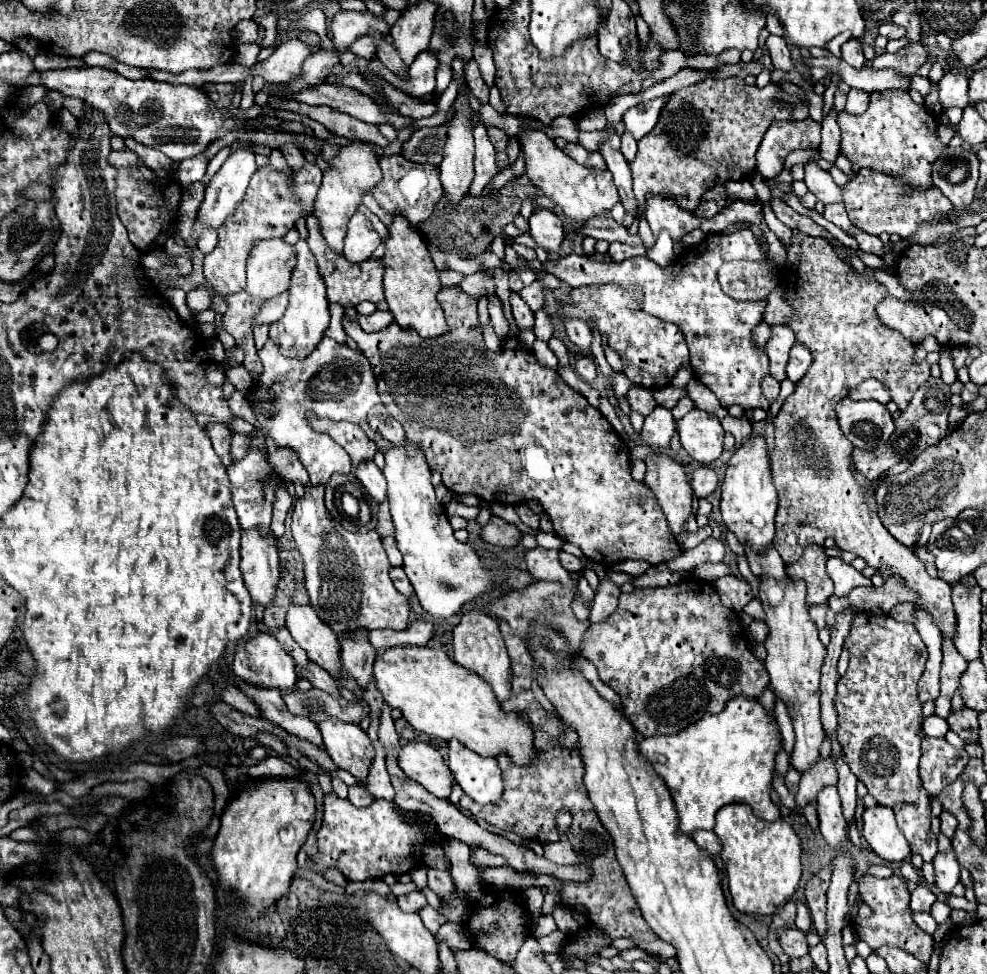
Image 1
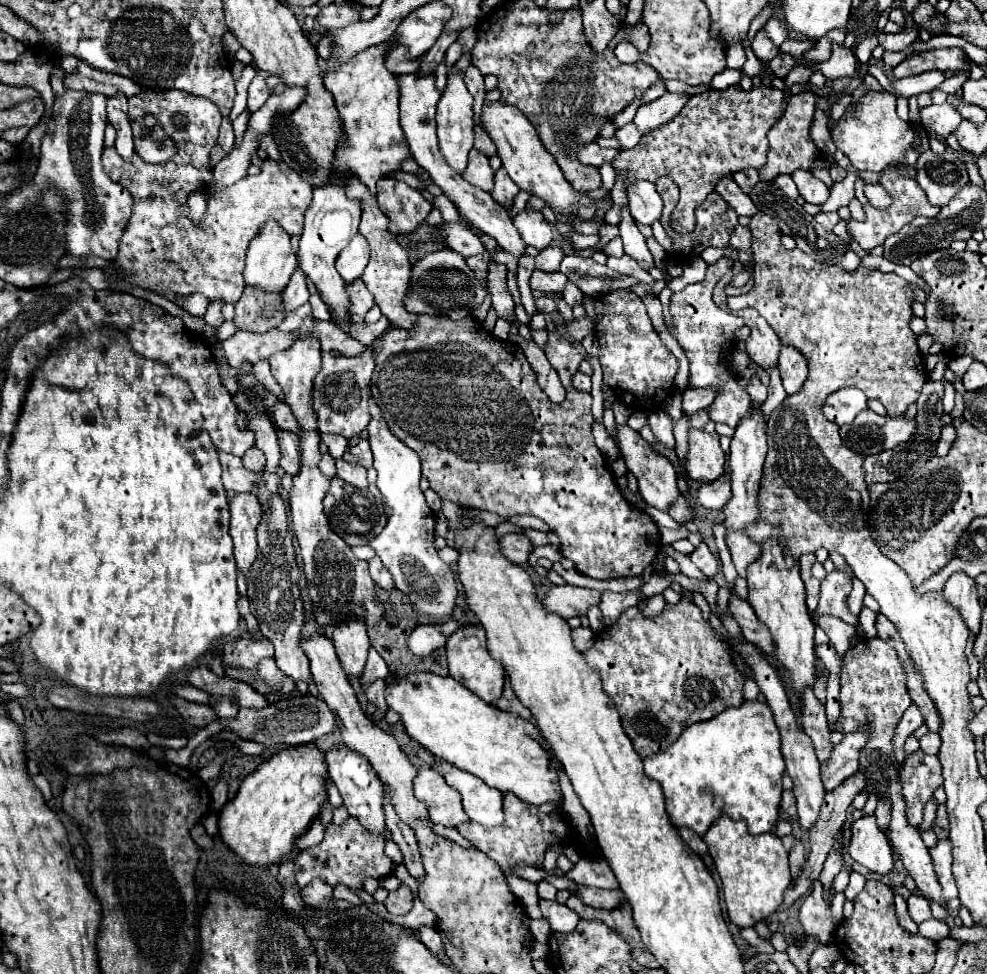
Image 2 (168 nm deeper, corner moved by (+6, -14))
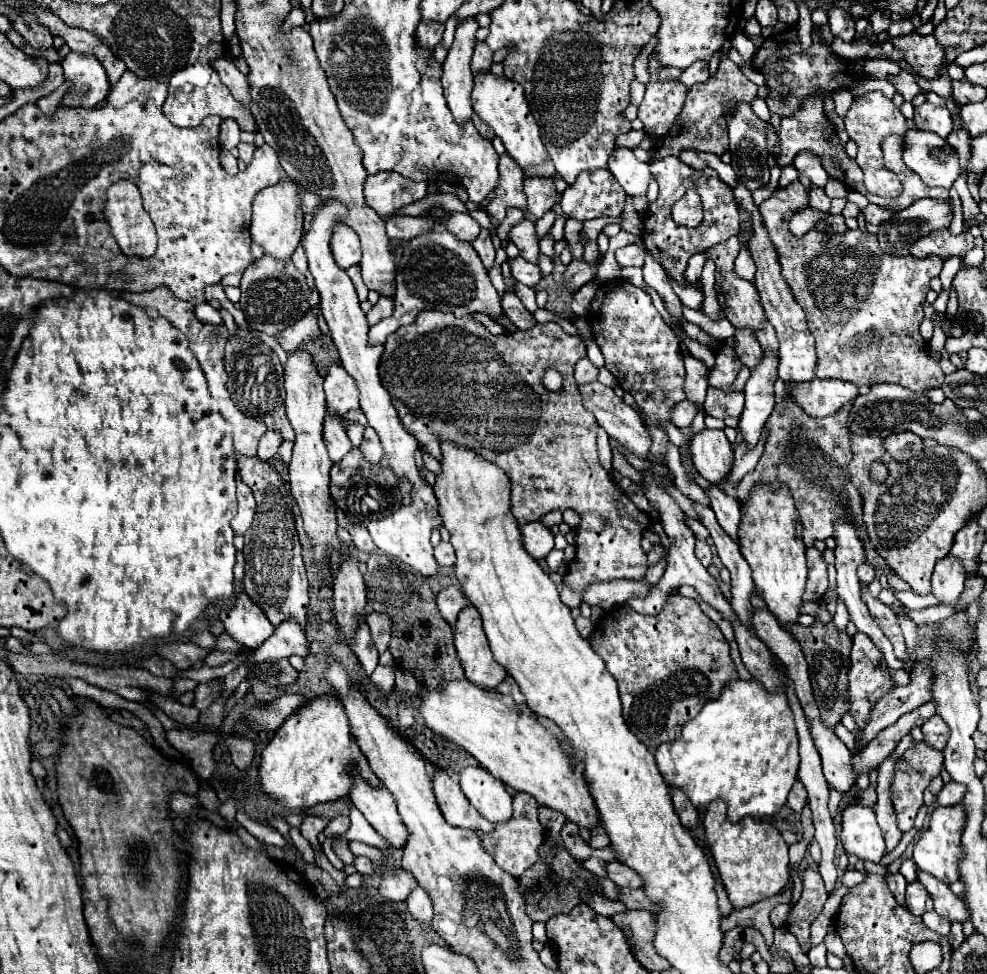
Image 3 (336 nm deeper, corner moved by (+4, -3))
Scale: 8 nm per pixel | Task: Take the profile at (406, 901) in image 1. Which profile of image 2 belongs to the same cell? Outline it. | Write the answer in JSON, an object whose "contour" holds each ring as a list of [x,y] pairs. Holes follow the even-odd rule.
{"contour":[[[399,886],[395,892],[389,892],[387,900],[383,902],[387,912],[391,914],[407,914],[413,906],[413,892],[409,890],[409,886]]]}

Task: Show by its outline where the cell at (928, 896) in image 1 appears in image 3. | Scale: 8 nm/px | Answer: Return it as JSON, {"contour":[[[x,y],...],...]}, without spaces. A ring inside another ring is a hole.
{"contour":[[[919,881],[907,885],[907,909],[913,915],[923,915],[933,909],[933,901],[929,899],[929,893]]]}

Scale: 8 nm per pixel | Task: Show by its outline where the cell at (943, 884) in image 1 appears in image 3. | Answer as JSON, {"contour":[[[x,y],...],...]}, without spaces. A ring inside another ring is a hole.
{"contour":[[[961,805],[955,807],[937,807],[931,813],[929,819],[929,827],[927,831],[923,831],[915,843],[915,851],[913,851],[913,859],[917,863],[917,867],[921,867],[923,871],[929,871],[931,875],[935,875],[937,879],[945,881],[945,883],[955,883],[959,881],[959,873],[957,873],[957,861],[959,861],[959,853],[961,853],[961,831],[965,827],[965,811]]]}

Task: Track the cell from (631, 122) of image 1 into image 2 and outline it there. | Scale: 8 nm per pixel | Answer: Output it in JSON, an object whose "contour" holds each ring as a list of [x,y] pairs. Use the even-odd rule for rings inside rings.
{"contour":[[[665,92],[661,98],[649,102],[649,104],[643,104],[639,110],[637,110],[637,116],[635,116],[635,124],[637,128],[645,134],[653,128],[659,128],[661,124],[669,122],[685,104],[687,104],[689,96],[687,94],[671,94],[671,92]]]}

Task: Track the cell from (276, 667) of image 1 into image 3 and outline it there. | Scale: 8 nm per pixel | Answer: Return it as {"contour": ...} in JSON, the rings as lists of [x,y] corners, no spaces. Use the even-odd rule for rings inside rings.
{"contour":[[[239,593],[233,607],[223,607],[219,619],[225,633],[229,633],[243,649],[257,649],[273,635],[273,625],[245,593]]]}

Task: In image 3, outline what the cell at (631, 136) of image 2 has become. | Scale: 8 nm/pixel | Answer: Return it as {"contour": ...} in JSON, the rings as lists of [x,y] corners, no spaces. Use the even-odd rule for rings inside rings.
{"contour":[[[637,79],[631,81],[631,105],[639,107],[639,103],[643,101],[643,95],[645,95],[645,85],[641,85]]]}

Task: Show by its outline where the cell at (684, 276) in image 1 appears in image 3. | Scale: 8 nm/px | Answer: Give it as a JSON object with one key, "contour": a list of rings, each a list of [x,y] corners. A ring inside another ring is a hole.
{"contour":[[[517,257],[517,259],[509,261],[509,265],[511,265],[513,277],[515,277],[519,283],[525,283],[525,285],[529,285],[529,287],[535,287],[535,285],[543,279],[539,265],[537,265],[537,263],[529,263],[529,261],[523,259],[523,257]]]}

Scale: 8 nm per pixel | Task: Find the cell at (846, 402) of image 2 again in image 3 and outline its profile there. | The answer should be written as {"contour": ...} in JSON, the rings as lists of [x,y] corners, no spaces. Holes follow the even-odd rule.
{"contour":[[[813,379],[793,387],[793,397],[811,417],[835,415],[847,403],[853,403],[857,395],[859,387],[855,383],[837,379]]]}

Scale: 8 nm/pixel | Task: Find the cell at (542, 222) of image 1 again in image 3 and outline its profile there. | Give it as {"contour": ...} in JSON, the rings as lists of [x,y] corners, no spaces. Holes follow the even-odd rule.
{"contour":[[[525,179],[525,195],[527,195],[527,213],[541,219],[551,207],[559,201],[559,195],[553,187],[553,179]]]}

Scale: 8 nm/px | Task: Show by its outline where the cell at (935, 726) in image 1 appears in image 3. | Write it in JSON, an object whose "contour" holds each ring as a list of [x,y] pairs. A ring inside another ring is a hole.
{"contour":[[[933,715],[929,721],[923,723],[923,741],[933,749],[943,749],[949,739],[949,727],[945,727],[945,721],[941,721],[939,715]]]}

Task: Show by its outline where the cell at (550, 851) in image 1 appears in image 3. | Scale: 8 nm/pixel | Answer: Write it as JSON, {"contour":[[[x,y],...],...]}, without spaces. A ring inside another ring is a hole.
{"contour":[[[615,859],[605,863],[605,871],[607,871],[607,877],[609,877],[617,887],[631,887],[631,889],[639,889],[639,887],[641,887],[639,875],[637,875],[633,869],[625,867],[623,863],[619,863],[619,861],[615,861]]]}

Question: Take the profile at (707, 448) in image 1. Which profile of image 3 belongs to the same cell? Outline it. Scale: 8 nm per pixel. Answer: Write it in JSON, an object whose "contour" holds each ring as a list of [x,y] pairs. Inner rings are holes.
{"contour":[[[703,429],[691,439],[693,465],[701,477],[711,483],[725,481],[731,463],[733,451],[721,429]]]}

